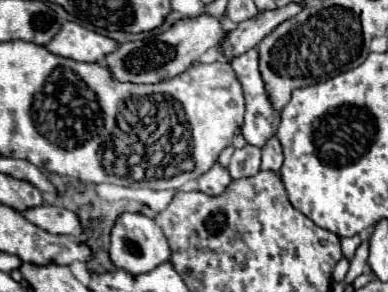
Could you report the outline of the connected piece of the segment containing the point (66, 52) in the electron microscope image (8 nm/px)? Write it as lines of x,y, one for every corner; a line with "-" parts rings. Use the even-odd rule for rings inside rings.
64,23
62,29
54,35
54,39
46,45
46,49
58,57
66,57
80,63
102,63
118,43
100,33
88,31
76,23

